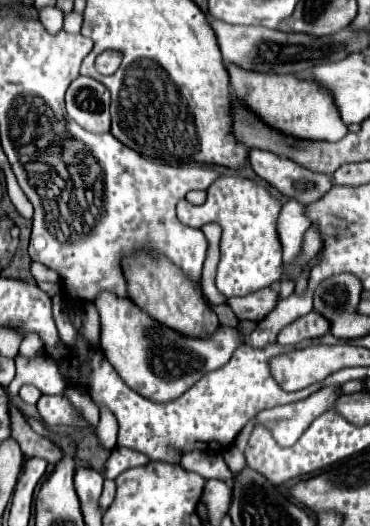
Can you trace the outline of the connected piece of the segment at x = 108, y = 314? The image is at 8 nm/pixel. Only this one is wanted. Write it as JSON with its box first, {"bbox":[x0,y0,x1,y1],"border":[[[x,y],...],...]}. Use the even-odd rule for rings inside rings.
{"bbox":[95,293,243,401],"border":[[[101,293],[95,305],[101,317],[101,349],[105,357],[125,385],[151,401],[171,401],[181,397],[205,373],[223,367],[231,353],[243,343],[237,329],[219,329],[207,339],[183,337],[169,327],[151,321],[151,317],[137,309],[129,299],[119,299],[113,293]]]}

